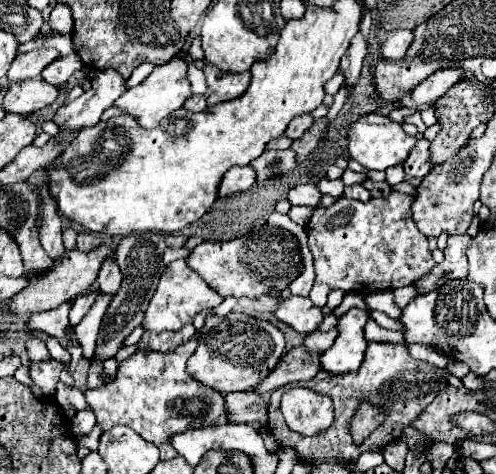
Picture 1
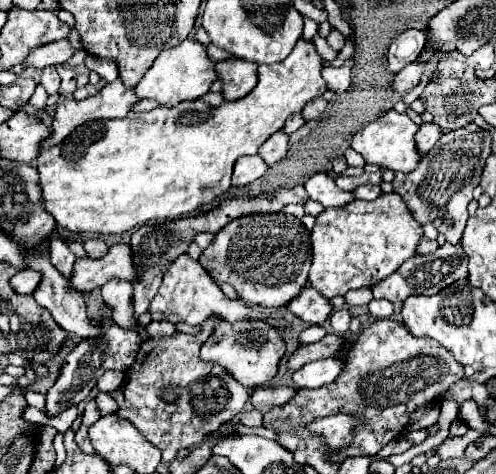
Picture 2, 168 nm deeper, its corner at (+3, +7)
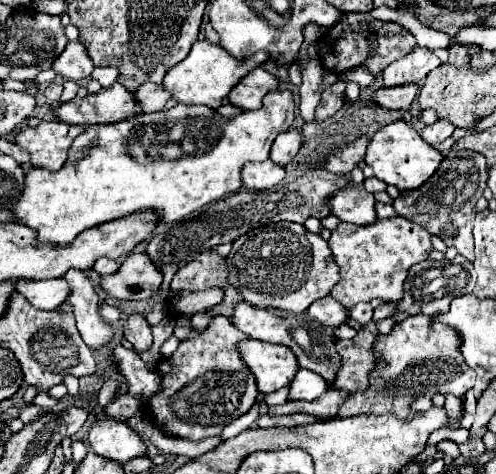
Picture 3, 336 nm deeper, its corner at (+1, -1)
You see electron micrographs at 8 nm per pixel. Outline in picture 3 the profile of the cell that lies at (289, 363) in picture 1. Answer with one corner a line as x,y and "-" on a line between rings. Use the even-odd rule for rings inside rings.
363,328
351,340
339,340
337,350
343,358
343,366
337,374
335,388
345,392
367,390
369,388
369,374
375,368
375,344
377,334

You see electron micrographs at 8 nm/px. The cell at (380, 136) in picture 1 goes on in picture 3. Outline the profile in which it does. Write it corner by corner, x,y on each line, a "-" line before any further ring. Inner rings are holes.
399,120
393,124
387,124
385,128
381,128
365,154
365,164
371,166
375,170
375,176
379,180
383,180
385,184
393,184
397,186
401,192
403,190
415,190
419,186
423,186
439,168
443,160
443,154
437,152
431,144
427,144
415,130
411,124

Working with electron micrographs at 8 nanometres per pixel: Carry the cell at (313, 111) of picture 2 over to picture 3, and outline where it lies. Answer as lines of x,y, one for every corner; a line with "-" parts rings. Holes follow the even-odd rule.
335,82
331,88
327,88
321,96
321,102
315,110
315,120
327,120
331,118
343,104
345,104
345,82

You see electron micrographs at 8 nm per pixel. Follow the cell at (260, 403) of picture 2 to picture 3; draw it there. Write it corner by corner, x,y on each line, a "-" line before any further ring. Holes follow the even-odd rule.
331,388
313,402
303,402
301,400
301,402
285,402
281,406
271,406
269,414
275,416
275,414
297,414
297,412
301,412
301,414
317,416
321,420
331,420
331,418
337,416
339,406
343,404
343,400
347,396
349,396
347,392
339,392
337,388

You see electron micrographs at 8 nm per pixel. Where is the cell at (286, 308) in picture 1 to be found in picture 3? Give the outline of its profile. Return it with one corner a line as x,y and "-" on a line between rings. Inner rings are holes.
331,296
315,300
311,308
307,310
307,314
311,320
325,324
325,326
341,326
343,322
349,320
349,310
343,308
343,304
339,304

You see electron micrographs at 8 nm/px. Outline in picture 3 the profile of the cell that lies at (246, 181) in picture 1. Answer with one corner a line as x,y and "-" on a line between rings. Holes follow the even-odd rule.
273,160
247,164
243,168
243,184
249,190
267,190
277,186
285,178
285,168
281,164
275,164

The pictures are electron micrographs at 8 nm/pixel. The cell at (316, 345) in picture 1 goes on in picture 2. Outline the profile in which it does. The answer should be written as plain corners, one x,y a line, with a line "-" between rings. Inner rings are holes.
335,310
335,312
329,316
331,330
333,330
335,334
341,334
341,336
343,336
343,334
349,330
349,318
351,318
349,310

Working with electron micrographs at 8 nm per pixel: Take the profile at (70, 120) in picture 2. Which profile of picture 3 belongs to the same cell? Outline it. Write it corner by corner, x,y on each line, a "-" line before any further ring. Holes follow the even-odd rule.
143,84
143,88
139,88
135,92
139,104
143,106
143,112
159,112
165,108
165,102
171,98
171,94
163,88
163,84

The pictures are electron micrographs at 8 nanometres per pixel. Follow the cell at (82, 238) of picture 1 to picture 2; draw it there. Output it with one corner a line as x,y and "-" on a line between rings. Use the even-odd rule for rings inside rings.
99,238
83,240
83,248
85,248
89,258
101,258
101,256
107,254
107,244
103,240
99,240

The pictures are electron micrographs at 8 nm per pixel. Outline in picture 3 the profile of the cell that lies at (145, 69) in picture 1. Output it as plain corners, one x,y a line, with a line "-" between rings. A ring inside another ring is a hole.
95,68
91,78
97,80
101,86
109,86
117,80
117,68

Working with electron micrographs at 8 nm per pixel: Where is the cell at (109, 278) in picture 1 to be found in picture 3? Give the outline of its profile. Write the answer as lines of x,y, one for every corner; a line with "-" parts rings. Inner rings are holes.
129,314
127,322
125,322
125,338
133,344
133,348
137,352
147,352
151,348
151,344
153,344
151,326
139,314

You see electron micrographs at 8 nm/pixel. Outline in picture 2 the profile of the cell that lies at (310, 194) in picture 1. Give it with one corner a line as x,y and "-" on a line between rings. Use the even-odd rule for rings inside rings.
323,172
311,176
311,178
305,182
305,190
307,190
307,194
309,194
311,200
321,202
325,208
327,208
327,206
337,208
337,206
343,206
343,204
347,204
347,202
353,200
353,194
351,194
351,192
339,190
339,188
335,186
333,176
323,174

